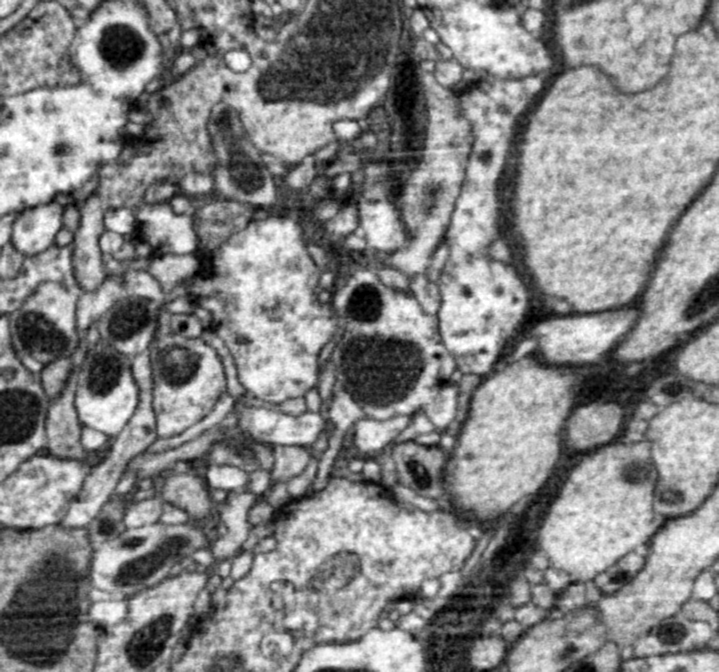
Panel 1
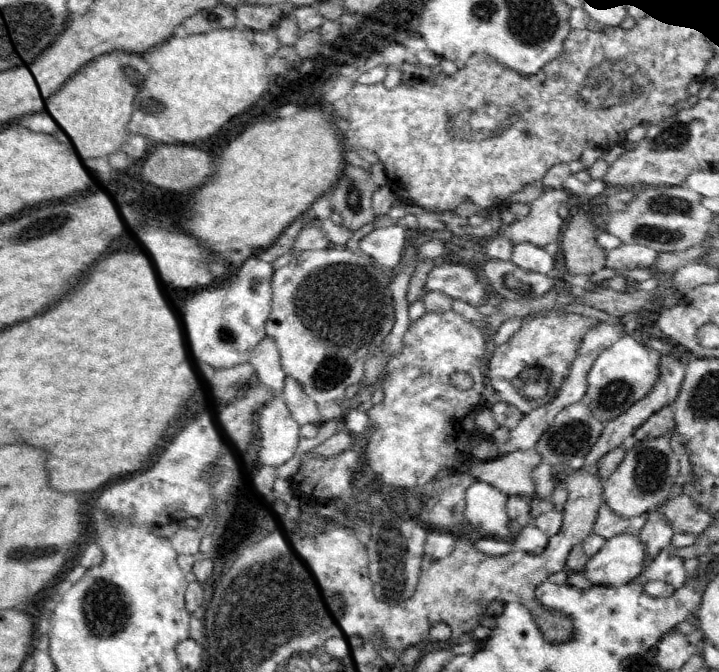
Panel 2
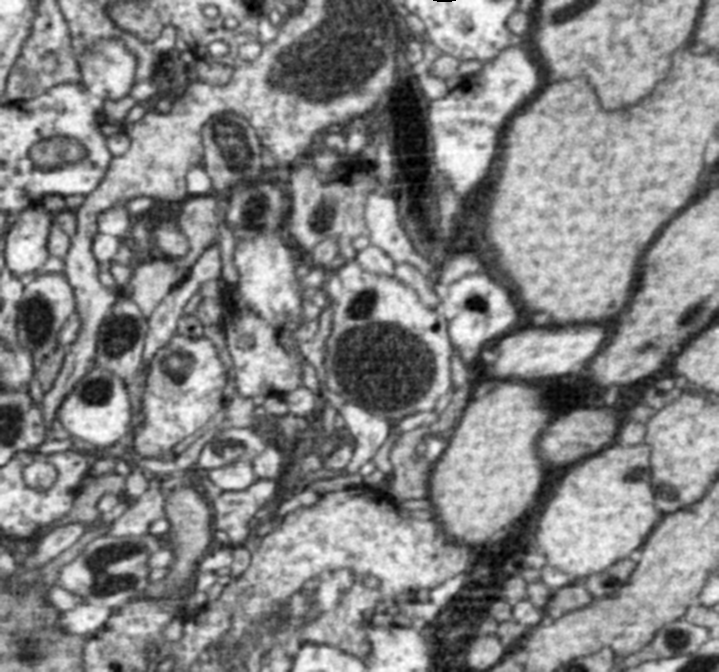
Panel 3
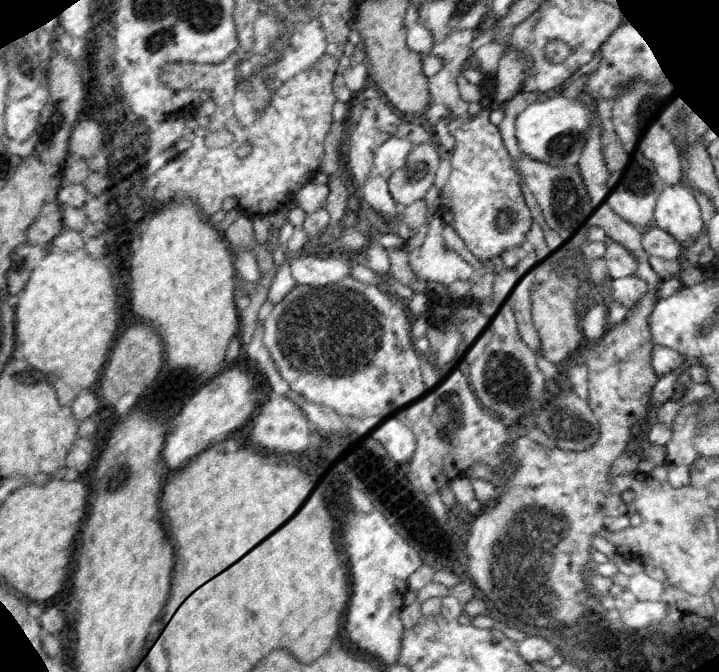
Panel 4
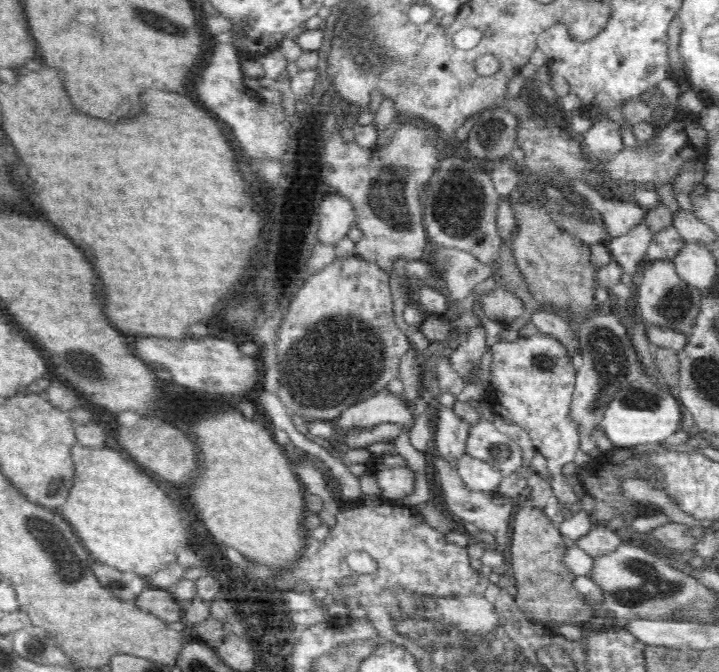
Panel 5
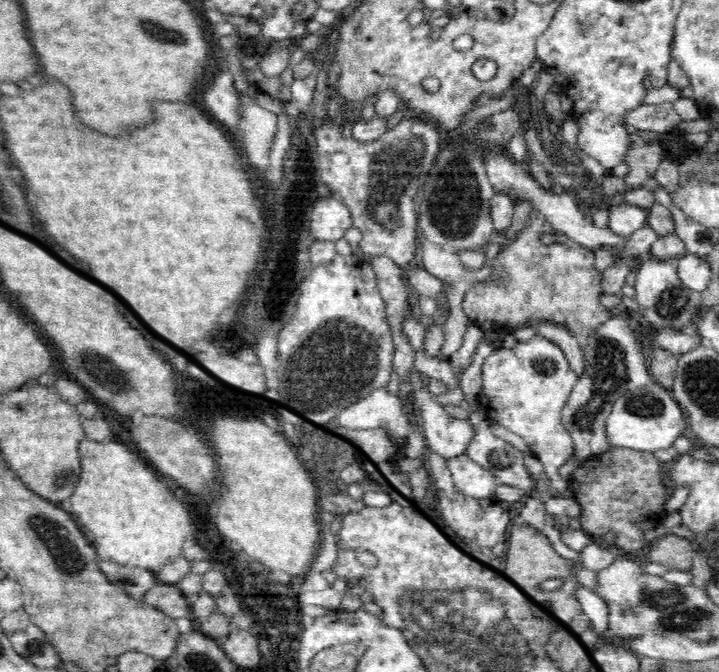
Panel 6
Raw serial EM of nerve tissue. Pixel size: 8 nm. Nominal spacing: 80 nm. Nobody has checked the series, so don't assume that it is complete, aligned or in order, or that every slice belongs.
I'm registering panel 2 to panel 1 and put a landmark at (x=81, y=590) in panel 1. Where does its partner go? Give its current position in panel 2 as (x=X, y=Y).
(x=714, y=212)

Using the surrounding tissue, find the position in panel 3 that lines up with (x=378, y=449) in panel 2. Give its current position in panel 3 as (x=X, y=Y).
(x=290, y=251)

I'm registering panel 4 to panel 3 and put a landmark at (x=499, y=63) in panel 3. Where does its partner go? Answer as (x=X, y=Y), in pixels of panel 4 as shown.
(x=386, y=636)

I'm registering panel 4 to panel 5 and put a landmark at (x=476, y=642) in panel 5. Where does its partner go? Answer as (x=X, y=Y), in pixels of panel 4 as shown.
(x=294, y=18)

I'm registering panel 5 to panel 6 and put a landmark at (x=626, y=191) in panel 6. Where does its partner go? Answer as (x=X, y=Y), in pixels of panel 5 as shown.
(x=628, y=189)

